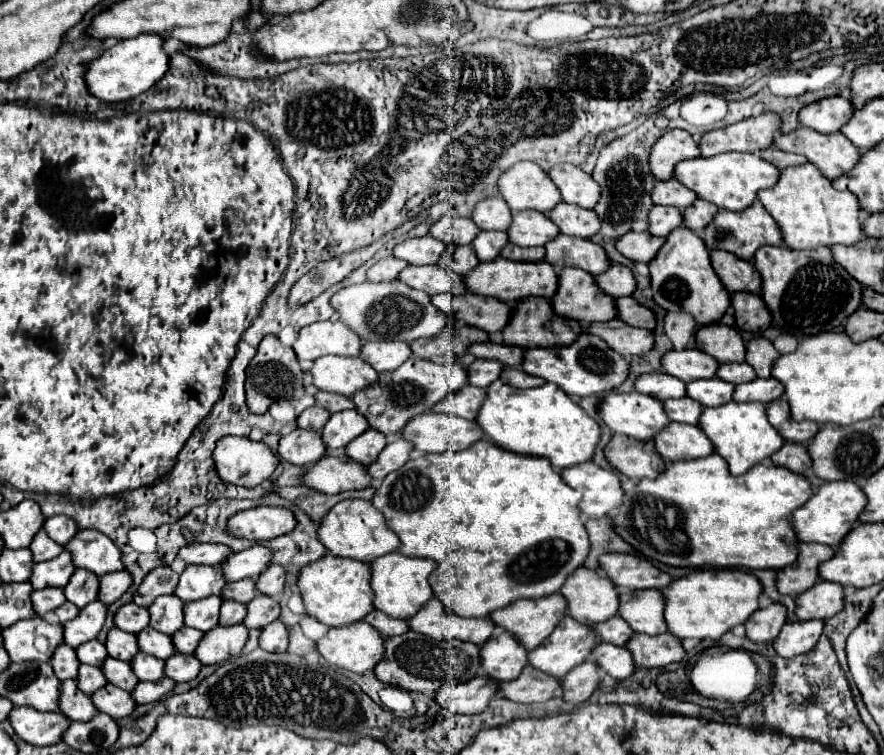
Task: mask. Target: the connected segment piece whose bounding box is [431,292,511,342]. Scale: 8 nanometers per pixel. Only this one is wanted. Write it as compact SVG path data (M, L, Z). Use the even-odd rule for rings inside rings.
M469 292L461 294L461 296L435 294L435 296L431 296L431 302L435 308L445 312L447 316L489 332L491 340L495 340L495 342L499 342L501 330L505 328L505 324L509 322L509 316L511 316L511 306L507 306L499 300L469 294Z

